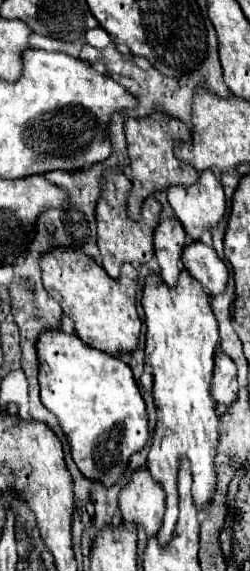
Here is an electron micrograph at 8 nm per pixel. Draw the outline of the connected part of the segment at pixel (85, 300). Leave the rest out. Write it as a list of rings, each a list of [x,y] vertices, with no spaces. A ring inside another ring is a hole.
[[[60,246],[48,250],[40,258],[40,270],[44,288],[52,298],[58,300],[62,312],[72,318],[76,334],[88,346],[114,356],[120,356],[122,352],[132,352],[136,348],[142,322],[134,304],[138,274],[132,264],[124,264],[120,270],[120,278],[114,280],[82,250]]]

